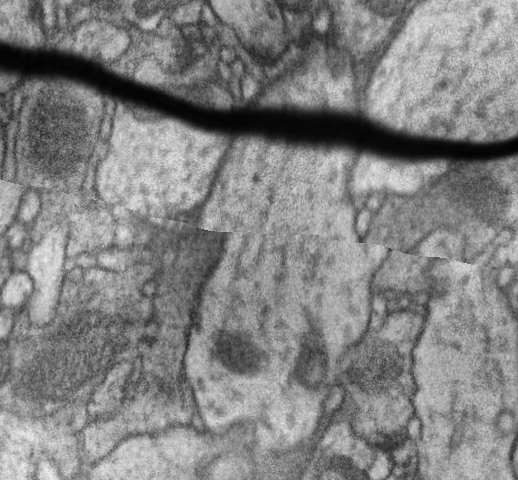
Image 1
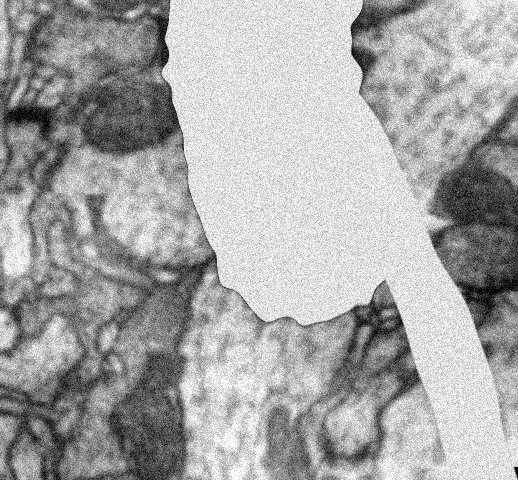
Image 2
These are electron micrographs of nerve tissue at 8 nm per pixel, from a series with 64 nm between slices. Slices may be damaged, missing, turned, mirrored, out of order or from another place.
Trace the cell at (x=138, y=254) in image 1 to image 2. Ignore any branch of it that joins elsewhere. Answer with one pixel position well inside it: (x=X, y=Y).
(x=61, y=282)

